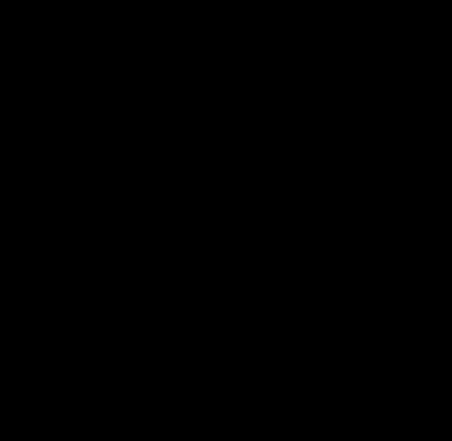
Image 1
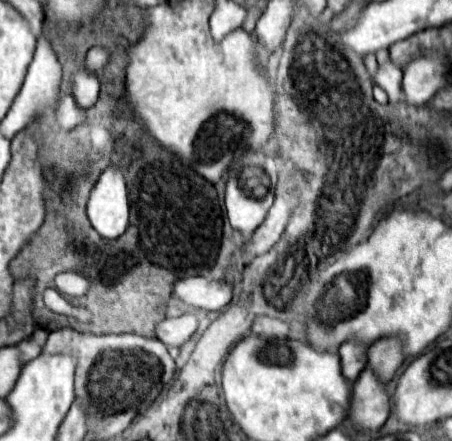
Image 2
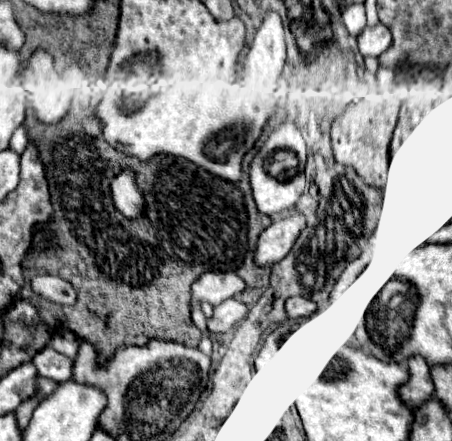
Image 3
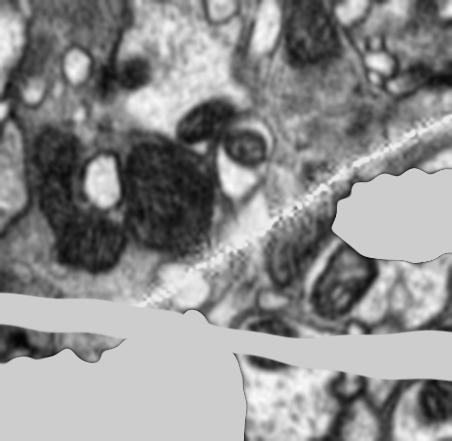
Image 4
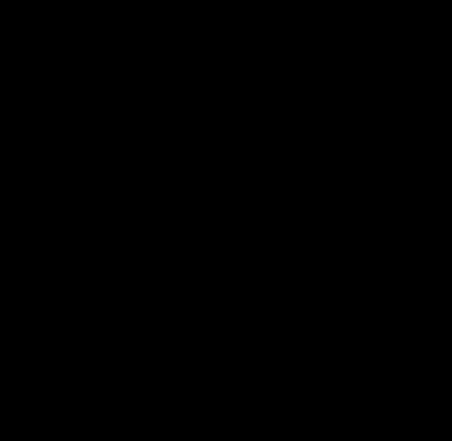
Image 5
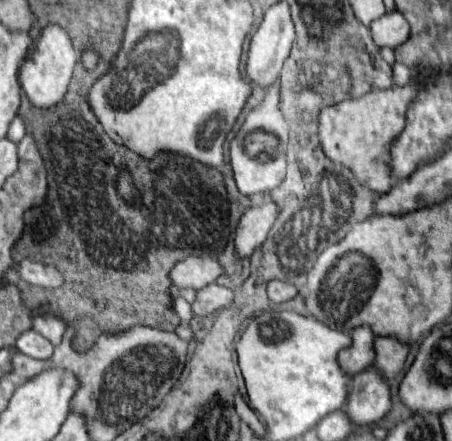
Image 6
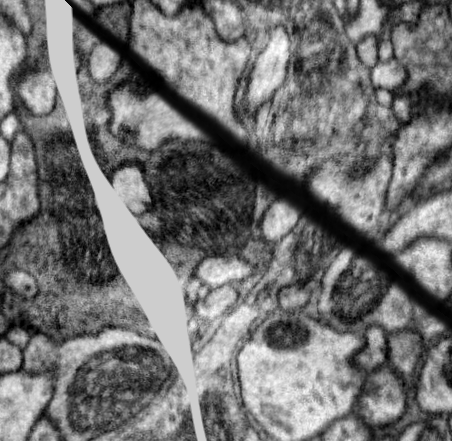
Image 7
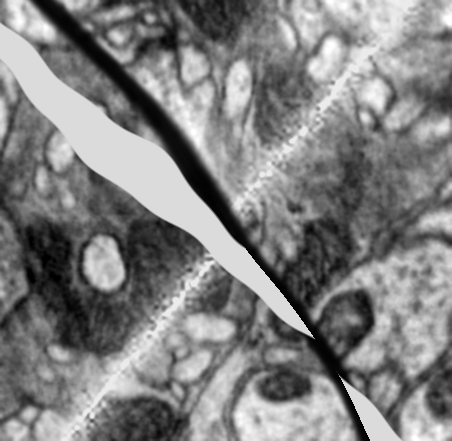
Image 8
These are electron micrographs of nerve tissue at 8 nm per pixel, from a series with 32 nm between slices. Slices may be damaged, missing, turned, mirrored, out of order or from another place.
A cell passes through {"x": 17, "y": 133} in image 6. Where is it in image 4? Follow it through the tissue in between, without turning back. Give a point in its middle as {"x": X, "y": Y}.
{"x": 0, "y": 113}

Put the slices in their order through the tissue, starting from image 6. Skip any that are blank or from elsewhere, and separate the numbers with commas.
6, 3, 7, 4, 8, 2

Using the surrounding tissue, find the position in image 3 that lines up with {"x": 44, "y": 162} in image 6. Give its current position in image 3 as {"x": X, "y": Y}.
{"x": 45, "y": 174}

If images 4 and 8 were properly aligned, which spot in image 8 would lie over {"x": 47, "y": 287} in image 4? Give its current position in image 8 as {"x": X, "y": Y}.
{"x": 50, "y": 375}

